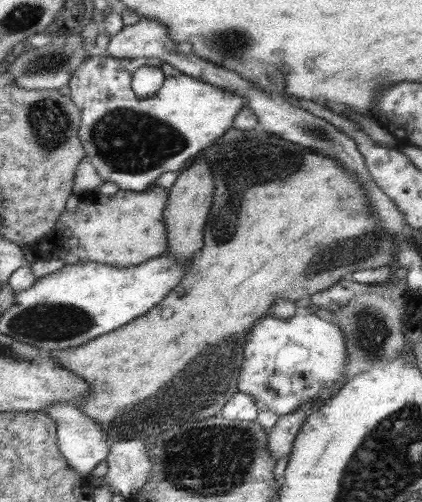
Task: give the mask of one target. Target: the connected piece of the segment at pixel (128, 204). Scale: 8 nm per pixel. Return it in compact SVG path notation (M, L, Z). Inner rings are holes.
M152 185L142 192L118 189L104 204L82 200L74 211L65 210L55 229L40 238L33 249L43 260L60 258L66 265L102 262L108 266L136 266L147 259L160 257L169 248L164 224L169 190Z

